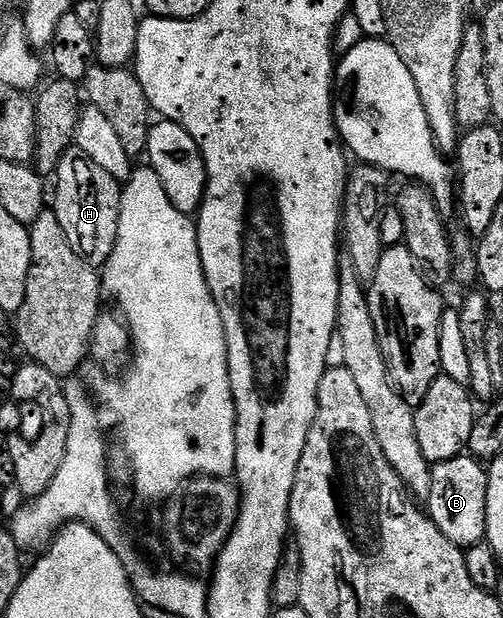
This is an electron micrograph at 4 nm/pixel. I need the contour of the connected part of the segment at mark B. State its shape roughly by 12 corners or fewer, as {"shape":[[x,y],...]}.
{"shape":[[434,463],[425,510],[453,545],[487,536],[487,472]]}

